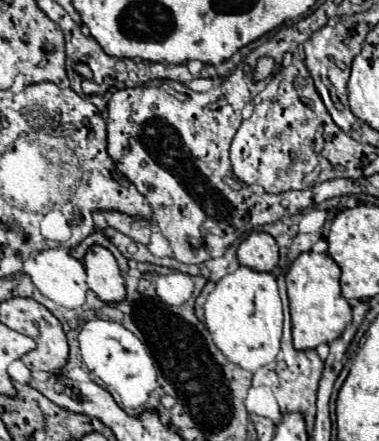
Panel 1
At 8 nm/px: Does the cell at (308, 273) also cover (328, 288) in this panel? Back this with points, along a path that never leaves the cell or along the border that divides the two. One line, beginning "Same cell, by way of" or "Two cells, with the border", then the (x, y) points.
Same cell, by way of (322, 275)

